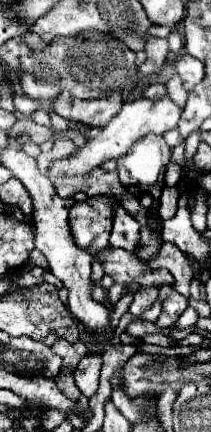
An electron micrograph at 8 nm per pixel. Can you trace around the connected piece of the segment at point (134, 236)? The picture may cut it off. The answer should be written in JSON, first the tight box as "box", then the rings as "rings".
{"box":[111,206,141,254],"rings":[[[117,206],[117,212],[115,212],[115,218],[113,218],[111,246],[123,248],[131,254],[137,254],[137,248],[141,246],[139,222],[133,216],[129,216],[121,206]]]}

